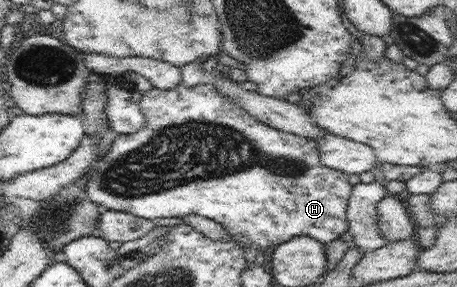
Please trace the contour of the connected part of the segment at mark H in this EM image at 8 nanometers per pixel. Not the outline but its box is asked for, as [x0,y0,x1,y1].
[85,82,353,248]

